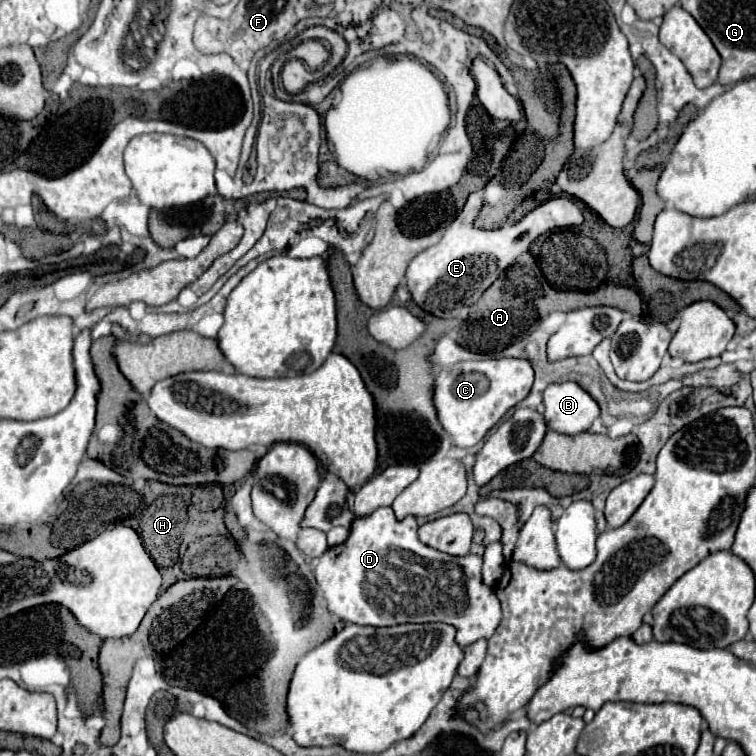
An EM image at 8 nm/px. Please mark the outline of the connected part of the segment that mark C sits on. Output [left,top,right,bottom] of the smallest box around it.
[435,359,535,447]

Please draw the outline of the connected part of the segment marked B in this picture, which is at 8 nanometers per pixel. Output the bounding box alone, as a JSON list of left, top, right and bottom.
[543,381,601,435]

